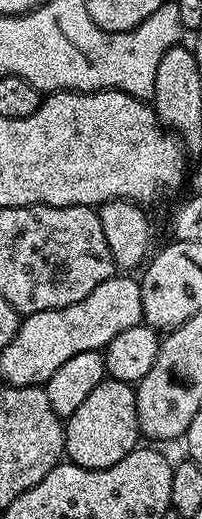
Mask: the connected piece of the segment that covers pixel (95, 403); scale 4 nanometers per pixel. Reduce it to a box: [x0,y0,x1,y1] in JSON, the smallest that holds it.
[64,379,138,469]

